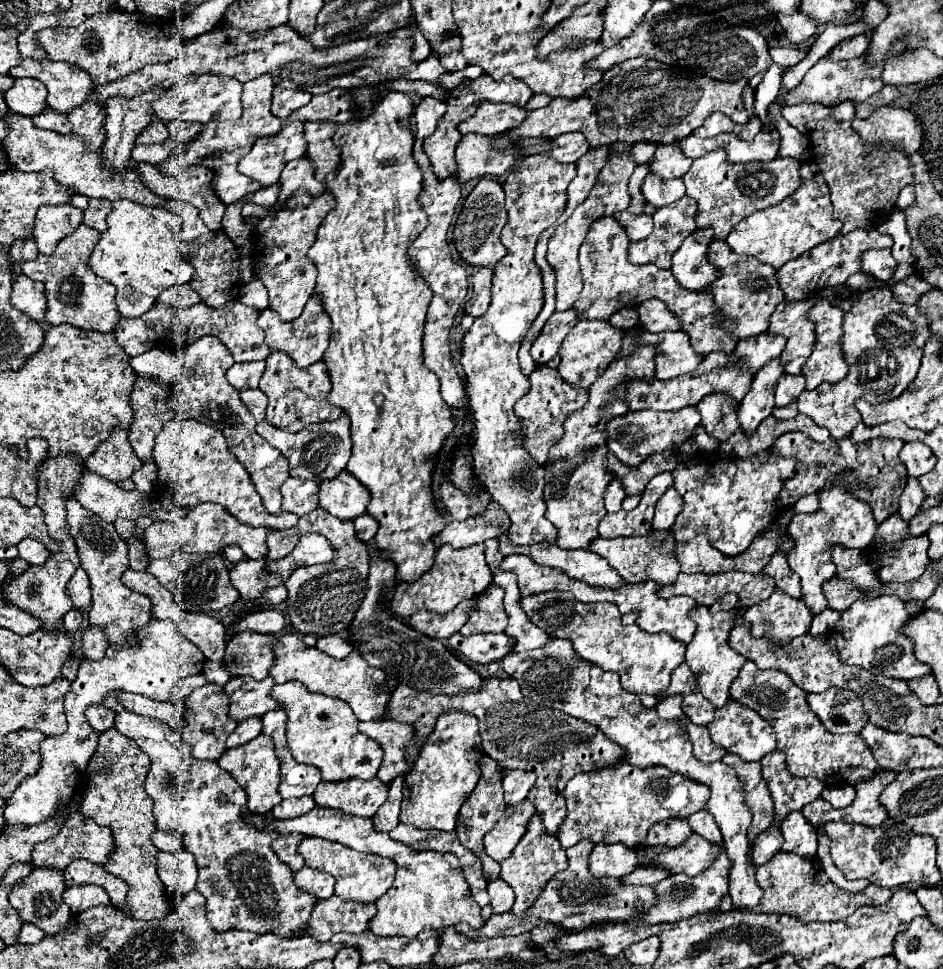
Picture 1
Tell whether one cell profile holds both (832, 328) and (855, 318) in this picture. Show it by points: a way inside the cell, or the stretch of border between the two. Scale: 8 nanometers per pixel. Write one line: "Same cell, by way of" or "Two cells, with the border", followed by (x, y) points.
Two cells, with the border (834, 383), (838, 383), (848, 374), (848, 364), (845, 362), (842, 350), (840, 349), (840, 337), (843, 335), (842, 325), (845, 312)

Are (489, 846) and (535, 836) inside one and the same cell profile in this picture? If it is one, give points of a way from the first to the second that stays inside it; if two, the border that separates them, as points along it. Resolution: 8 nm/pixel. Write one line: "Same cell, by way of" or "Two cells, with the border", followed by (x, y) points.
Two cells, with the border (499, 862), (507, 859), (514, 852), (516, 845), (518, 845), (520, 839), (522, 839), (527, 831), (526, 827), (530, 817), (537, 812)

